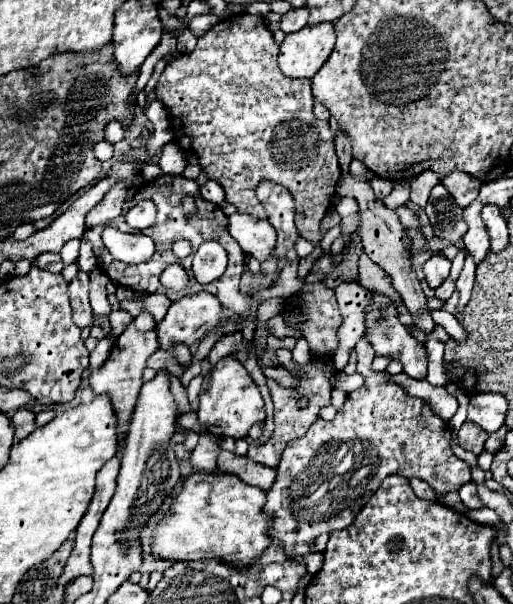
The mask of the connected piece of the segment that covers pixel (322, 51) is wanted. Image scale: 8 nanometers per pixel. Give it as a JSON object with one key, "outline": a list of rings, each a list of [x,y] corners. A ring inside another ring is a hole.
{"outline":[[[307,24],[285,36],[279,68],[289,78],[313,78],[335,46],[333,24]]]}

